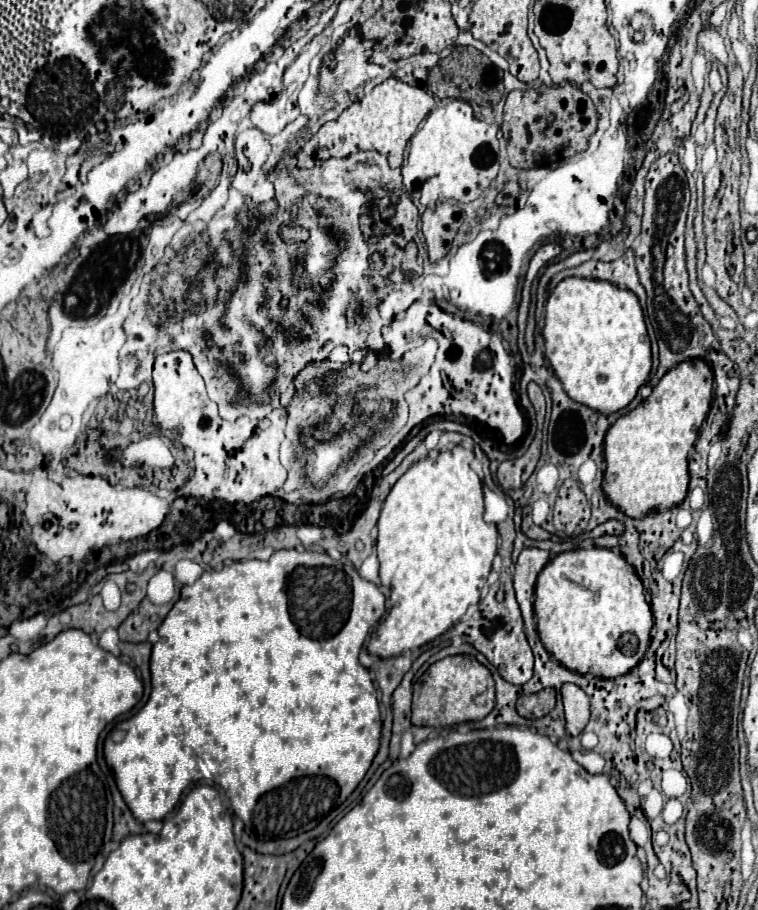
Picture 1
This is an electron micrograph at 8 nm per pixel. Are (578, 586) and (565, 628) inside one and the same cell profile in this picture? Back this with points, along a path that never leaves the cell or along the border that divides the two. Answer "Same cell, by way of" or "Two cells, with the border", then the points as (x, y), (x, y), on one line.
Same cell, by way of (574, 607)

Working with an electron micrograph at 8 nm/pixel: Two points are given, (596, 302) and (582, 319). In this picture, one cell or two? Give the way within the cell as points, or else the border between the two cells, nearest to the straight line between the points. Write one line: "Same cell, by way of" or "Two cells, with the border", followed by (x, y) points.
Same cell, by way of (589, 310)

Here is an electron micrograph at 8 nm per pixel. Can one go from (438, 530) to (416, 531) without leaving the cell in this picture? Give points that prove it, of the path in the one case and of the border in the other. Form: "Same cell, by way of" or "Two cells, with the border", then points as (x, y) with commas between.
Same cell, by way of (427, 534)

